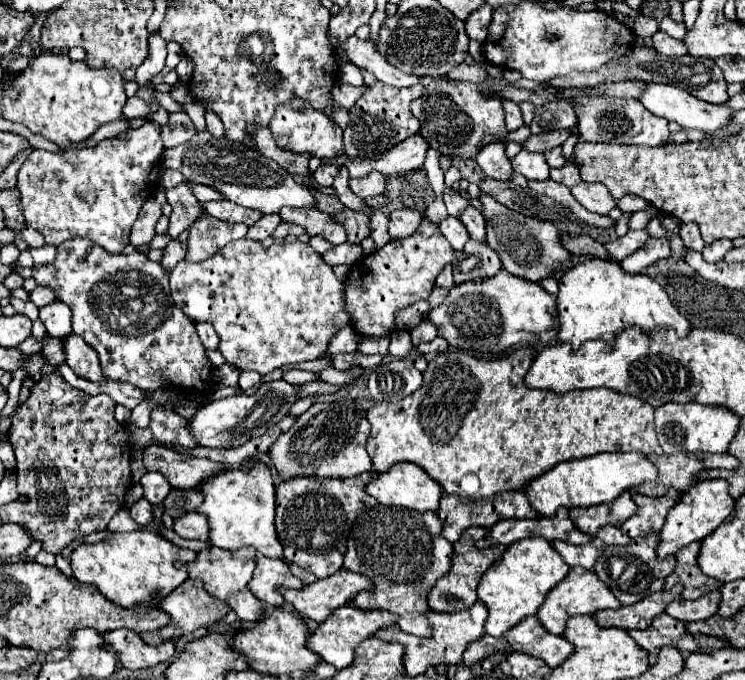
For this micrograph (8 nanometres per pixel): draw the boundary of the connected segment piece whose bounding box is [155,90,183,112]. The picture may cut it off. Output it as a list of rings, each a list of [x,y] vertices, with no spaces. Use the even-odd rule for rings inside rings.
[[[155,90],[155,96],[157,96],[157,100],[159,100],[159,104],[163,106],[163,108],[167,108],[169,112],[177,112],[177,110],[183,110],[183,106],[181,104],[177,104],[167,92],[163,94],[163,92],[159,92],[159,90]]]

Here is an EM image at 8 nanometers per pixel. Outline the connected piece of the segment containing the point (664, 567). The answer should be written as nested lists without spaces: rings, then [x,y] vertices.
[[[655,534],[647,538],[631,540],[627,546],[609,546],[603,550],[601,558],[595,564],[595,574],[611,588],[611,592],[617,596],[617,600],[623,606],[631,606],[643,596],[651,596],[665,586],[665,578],[673,574],[675,570],[675,556],[667,556],[665,560],[657,558],[657,544],[659,538]]]

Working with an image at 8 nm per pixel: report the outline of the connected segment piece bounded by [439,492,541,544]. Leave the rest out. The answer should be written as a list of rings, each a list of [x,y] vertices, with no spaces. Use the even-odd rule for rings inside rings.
[[[443,492],[443,496],[441,496],[441,504],[439,504],[439,520],[443,522],[443,536],[451,542],[451,544],[455,544],[459,538],[461,538],[461,534],[467,530],[467,528],[471,528],[471,526],[485,526],[485,528],[491,528],[493,524],[497,524],[497,522],[501,522],[501,520],[507,520],[507,518],[533,518],[533,520],[537,520],[537,518],[541,518],[537,512],[535,512],[535,508],[531,508],[531,502],[527,500],[527,496],[525,496],[525,492],[501,492],[501,494],[495,494],[493,498],[487,498],[487,500],[483,500],[483,498],[479,498],[479,500],[467,500],[467,498],[463,498],[463,500],[459,500],[459,496],[449,496],[449,494],[445,494]]]

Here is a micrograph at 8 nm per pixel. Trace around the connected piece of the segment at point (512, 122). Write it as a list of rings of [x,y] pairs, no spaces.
[[[503,102],[503,110],[505,110],[505,120],[507,120],[507,130],[513,132],[517,128],[523,126],[523,116],[521,116],[521,110],[515,102]]]

